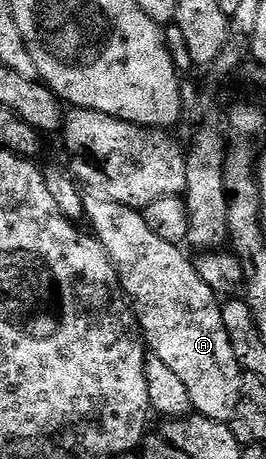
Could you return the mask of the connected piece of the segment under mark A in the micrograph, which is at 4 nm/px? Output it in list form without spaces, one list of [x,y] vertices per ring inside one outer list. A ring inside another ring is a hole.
[[[98,193],[88,194],[84,198],[84,209],[94,238],[99,240],[100,248],[111,258],[111,264],[115,267],[118,286],[123,286],[135,310],[135,319],[140,327],[138,330],[150,354],[158,355],[165,365],[169,365],[169,369],[173,369],[173,373],[177,373],[177,377],[181,377],[191,398],[191,406],[198,414],[218,423],[230,424],[241,393],[241,368],[235,360],[235,347],[231,344],[231,335],[227,332],[227,323],[219,308],[220,296],[203,280],[201,273],[197,273],[192,256],[187,256],[180,244],[164,241],[153,233],[153,229],[149,229],[142,210],[126,207],[113,199],[104,199]]]

